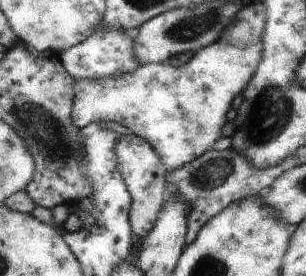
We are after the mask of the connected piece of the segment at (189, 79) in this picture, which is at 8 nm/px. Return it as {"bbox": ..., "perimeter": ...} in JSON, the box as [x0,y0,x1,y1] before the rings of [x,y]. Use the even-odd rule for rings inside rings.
{"bbox":[72,26,263,172],"perimeter":[[[233,26],[227,28],[225,36],[215,44],[197,53],[187,65],[177,68],[168,63],[150,63],[143,65],[135,74],[115,78],[99,78],[99,80],[76,80],[77,100],[72,113],[73,125],[76,129],[85,129],[93,123],[116,124],[124,130],[136,133],[147,140],[158,152],[163,164],[167,164],[167,172],[178,171],[187,164],[205,156],[213,150],[213,146],[223,138],[222,130],[227,122],[227,112],[233,109],[233,100],[243,94],[255,72],[263,61],[263,40],[253,42],[243,48],[237,44],[229,44],[227,34],[231,34]]]}

